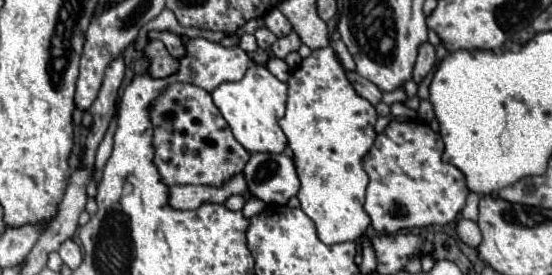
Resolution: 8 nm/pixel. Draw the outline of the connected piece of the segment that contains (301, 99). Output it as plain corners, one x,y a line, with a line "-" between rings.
331,46
313,50
313,54
295,68
287,86
289,98
281,128
293,152
301,182
297,194
301,210
315,222
321,242
339,244
359,240
369,226
369,216
363,210
369,176
363,170
361,158
369,152
377,136
375,106
355,92

